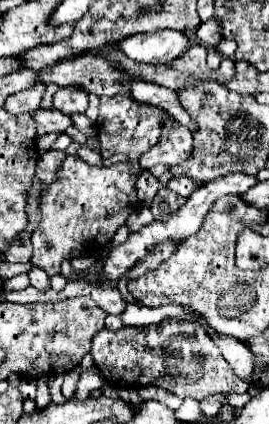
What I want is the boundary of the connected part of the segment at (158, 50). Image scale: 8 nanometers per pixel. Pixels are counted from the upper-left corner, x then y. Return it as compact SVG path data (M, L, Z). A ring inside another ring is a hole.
M158 30L158 34L134 34L120 42L126 56L136 62L166 64L188 50L188 38L180 30Z

